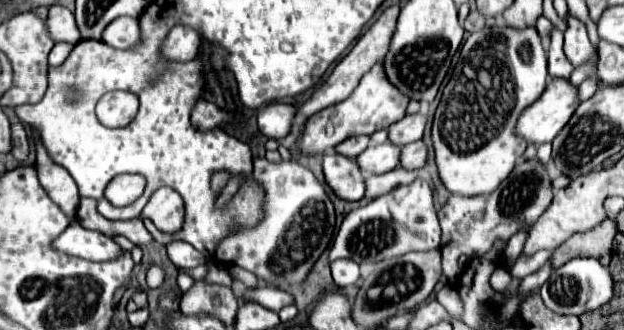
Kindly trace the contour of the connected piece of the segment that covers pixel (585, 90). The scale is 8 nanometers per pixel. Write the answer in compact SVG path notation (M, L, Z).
M584 80L580 86L578 86L578 100L580 102L584 102L584 100L588 100L594 92L598 90L598 82L596 80Z

